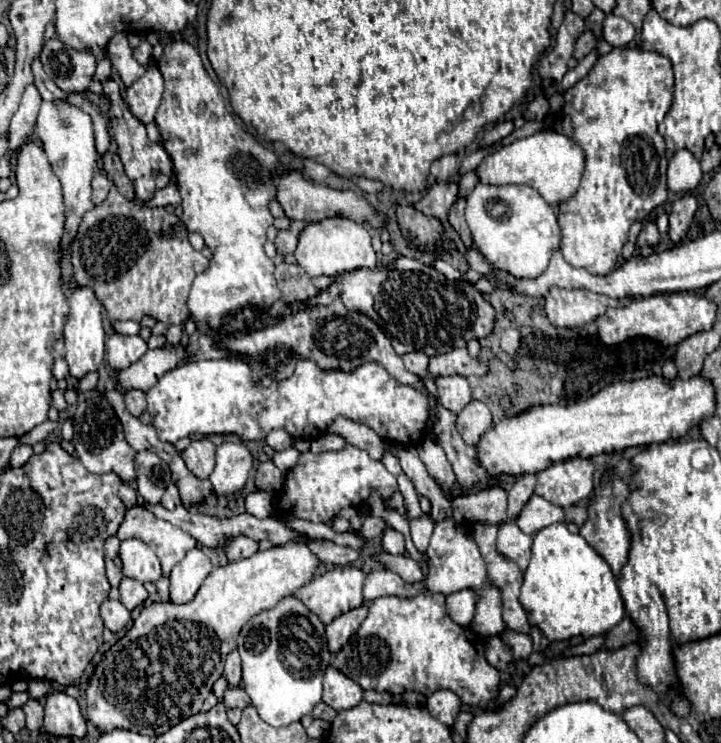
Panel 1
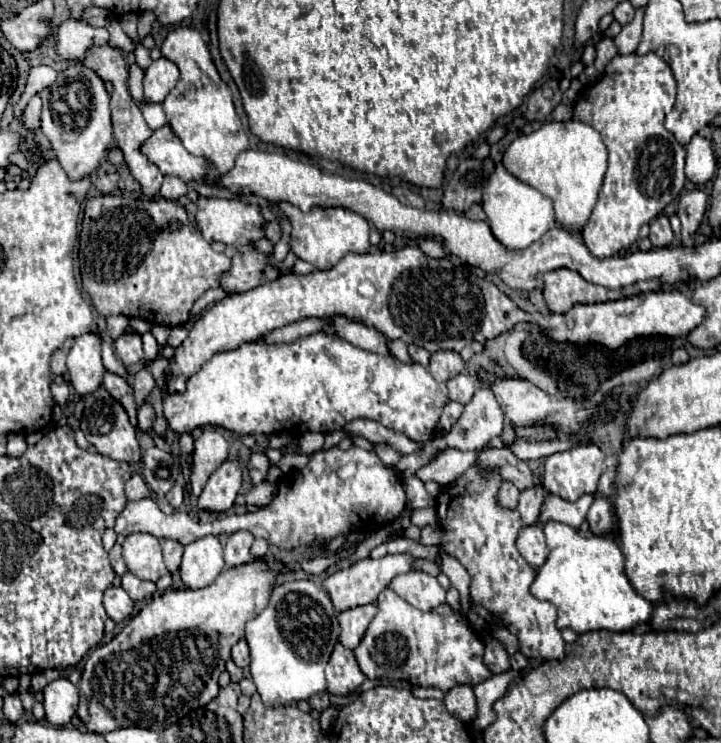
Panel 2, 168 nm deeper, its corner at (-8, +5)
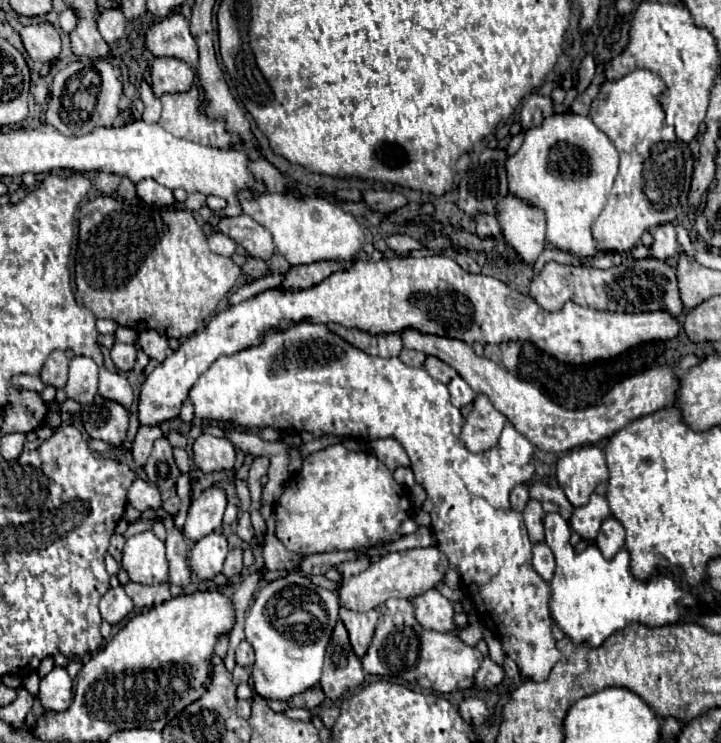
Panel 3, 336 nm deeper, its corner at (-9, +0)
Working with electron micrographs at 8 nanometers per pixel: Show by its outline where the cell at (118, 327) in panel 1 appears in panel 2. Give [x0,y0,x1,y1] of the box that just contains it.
[107,316,129,338]

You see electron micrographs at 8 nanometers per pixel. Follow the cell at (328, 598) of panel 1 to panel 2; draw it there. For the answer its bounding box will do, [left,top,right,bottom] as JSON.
[323,554,413,612]

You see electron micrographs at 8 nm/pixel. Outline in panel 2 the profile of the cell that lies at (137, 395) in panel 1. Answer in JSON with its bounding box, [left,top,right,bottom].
[137,402,155,432]

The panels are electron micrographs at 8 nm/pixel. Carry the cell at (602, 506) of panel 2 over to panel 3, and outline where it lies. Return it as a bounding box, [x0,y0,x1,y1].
[594,517,626,559]

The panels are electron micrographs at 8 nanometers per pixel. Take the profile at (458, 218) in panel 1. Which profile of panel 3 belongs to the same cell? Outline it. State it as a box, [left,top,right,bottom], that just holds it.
[476,215,502,239]

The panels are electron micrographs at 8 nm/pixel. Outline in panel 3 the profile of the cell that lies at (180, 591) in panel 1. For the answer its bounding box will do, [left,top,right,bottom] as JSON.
[190,533,230,579]

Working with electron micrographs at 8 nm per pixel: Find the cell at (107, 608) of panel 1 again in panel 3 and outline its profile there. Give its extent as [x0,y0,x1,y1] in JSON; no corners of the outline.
[100,585,134,625]

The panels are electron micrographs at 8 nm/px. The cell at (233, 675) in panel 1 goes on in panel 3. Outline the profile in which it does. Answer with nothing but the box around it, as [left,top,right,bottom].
[236,639,254,669]

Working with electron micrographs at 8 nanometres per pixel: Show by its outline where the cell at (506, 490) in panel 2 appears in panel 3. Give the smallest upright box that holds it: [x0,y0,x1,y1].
[510,485,530,511]

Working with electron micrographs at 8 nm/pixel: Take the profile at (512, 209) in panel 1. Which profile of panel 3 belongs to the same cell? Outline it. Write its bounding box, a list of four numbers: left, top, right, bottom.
[496,195,546,265]

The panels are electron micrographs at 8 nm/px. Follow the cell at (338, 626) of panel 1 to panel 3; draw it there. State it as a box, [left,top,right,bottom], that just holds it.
[340,607,380,657]

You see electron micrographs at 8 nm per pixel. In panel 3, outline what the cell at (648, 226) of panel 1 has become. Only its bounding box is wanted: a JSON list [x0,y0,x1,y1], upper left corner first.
[650,223,680,261]

